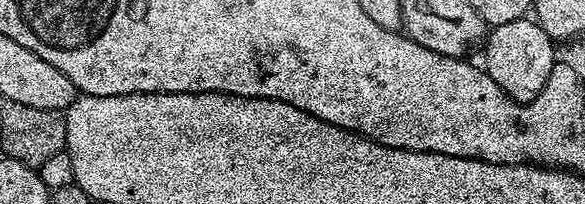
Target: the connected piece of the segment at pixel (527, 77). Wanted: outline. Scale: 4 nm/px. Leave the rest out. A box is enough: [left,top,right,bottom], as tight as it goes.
[485,16,556,103]

